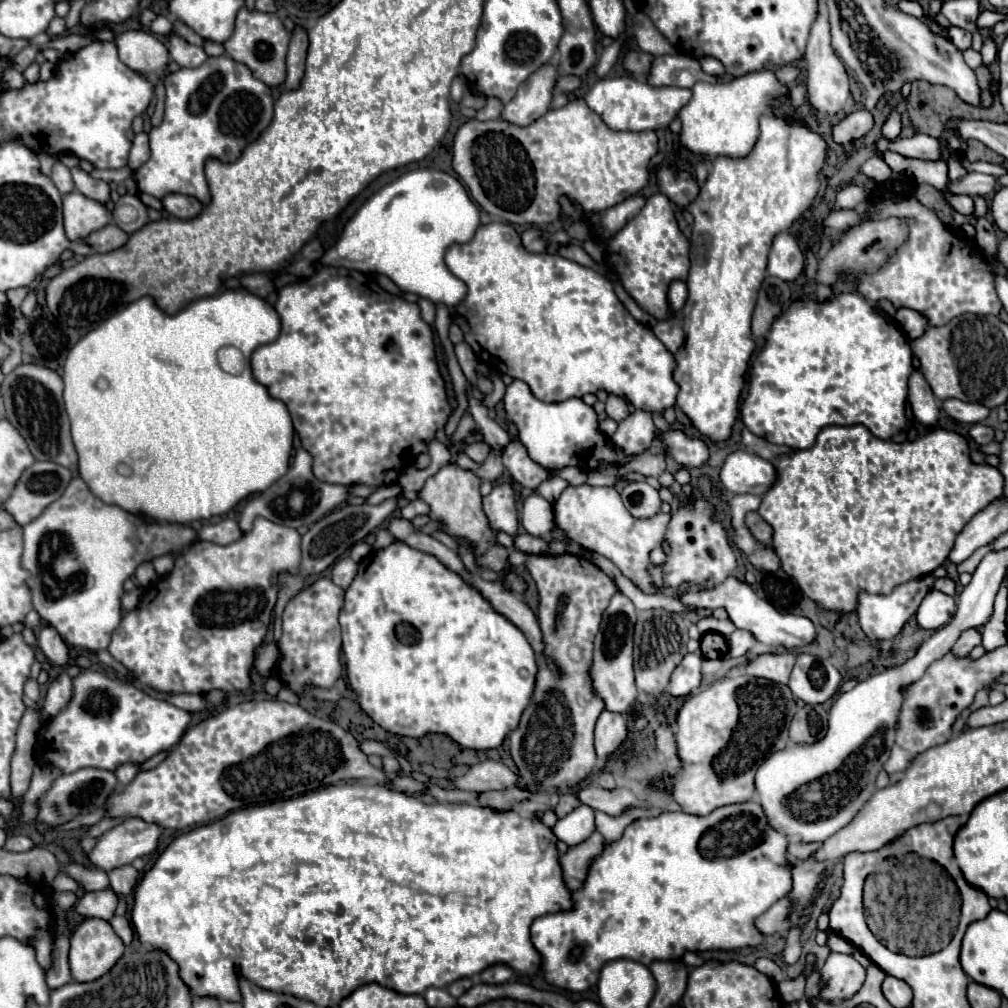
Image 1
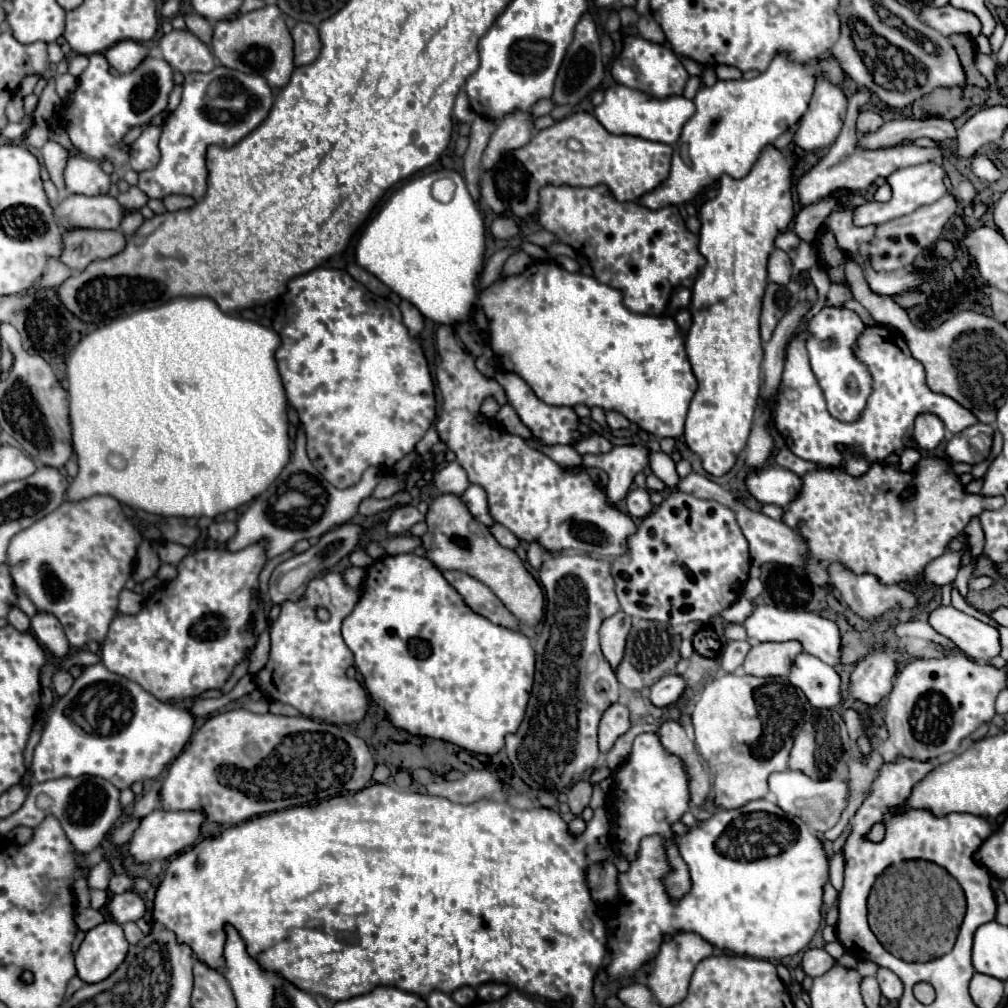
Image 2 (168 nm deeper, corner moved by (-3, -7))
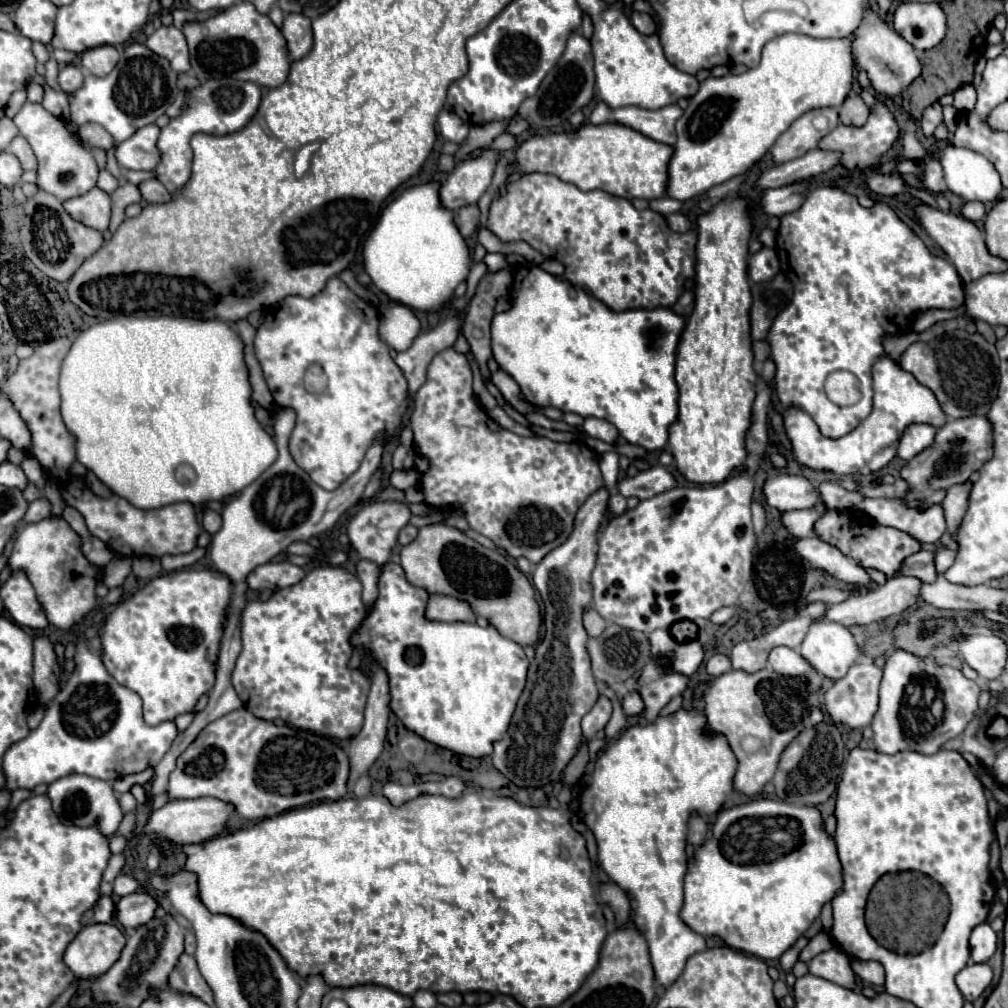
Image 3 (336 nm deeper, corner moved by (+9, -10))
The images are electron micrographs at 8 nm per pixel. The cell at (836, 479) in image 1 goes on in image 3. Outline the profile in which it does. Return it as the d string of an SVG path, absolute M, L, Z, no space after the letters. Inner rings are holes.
M829 509L817 521L815 529L817 529L817 535L823 541L835 545L841 553L855 559L855 563L859 563L861 567L873 567L877 571L883 571L887 577L893 577L899 571L905 557L909 557L911 553L921 549L921 543L917 543L907 533L897 531L893 527L877 527L869 519L857 517L857 515L851 515L851 513L845 513L845 511Z

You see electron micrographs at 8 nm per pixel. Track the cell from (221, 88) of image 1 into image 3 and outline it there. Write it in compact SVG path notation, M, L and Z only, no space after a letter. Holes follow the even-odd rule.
M231 77L209 79L201 83L197 89L187 91L187 109L177 119L171 119L169 125L163 127L159 135L161 163L157 165L155 171L157 171L157 179L167 187L167 191L175 193L189 179L191 159L193 159L189 139L199 131L211 133L211 135L227 135L227 133L235 133L243 129L249 123L251 115L255 115L259 107L259 99L261 99L259 85L231 79Z

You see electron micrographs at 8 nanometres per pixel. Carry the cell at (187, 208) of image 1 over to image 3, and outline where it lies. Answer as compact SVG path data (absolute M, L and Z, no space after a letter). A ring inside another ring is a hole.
M147 179L147 181L141 181L139 183L139 191L143 195L143 199L147 203L165 203L165 201L171 201L171 195L169 191L163 187L161 181L157 179Z

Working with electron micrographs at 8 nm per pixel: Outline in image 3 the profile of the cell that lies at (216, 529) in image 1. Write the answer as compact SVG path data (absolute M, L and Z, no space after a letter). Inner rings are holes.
M207 509L207 511L205 511L205 515L203 515L201 525L203 525L203 529L205 529L205 531L209 531L211 535L215 535L215 533L219 531L219 527L221 527L221 515L219 515L219 513L215 513L213 509Z

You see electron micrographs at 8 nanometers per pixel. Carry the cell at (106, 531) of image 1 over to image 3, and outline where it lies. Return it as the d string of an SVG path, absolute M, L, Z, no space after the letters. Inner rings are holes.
M43 519L39 523L27 525L9 555L9 567L13 571L25 569L29 581L33 583L41 605L47 611L49 623L59 629L69 629L75 623L81 623L87 613L91 613L97 605L95 583L99 579L99 571L91 567L91 563L81 553L81 539L63 519Z

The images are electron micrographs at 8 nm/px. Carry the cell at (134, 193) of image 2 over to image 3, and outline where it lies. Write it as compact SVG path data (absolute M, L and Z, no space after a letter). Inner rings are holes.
M123 183L121 187L117 187L117 189L111 193L111 201L113 201L113 215L111 215L109 231L115 233L117 227L119 227L119 225L123 223L123 219L125 219L125 207L131 205L131 203L139 203L139 201L141 201L141 195L139 195L137 185L133 185L133 183Z

